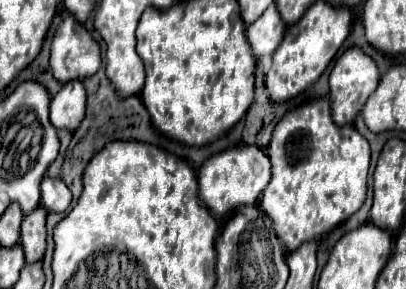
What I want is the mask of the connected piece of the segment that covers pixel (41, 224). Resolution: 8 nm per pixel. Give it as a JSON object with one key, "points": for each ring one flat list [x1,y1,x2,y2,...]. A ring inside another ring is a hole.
{"points":[[38,206,32,210,24,222,22,222,22,236,20,236,20,246,26,254,26,264,34,264,42,260,44,250,46,250,46,210]]}

